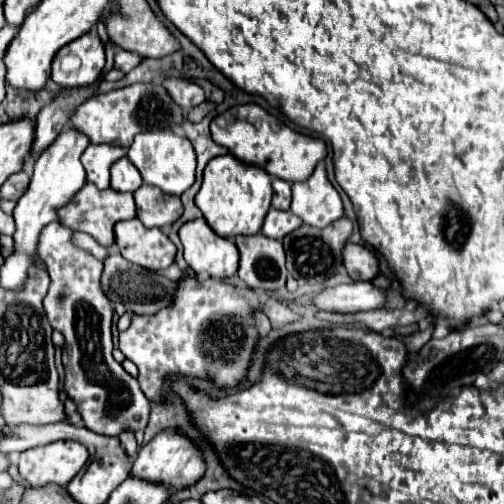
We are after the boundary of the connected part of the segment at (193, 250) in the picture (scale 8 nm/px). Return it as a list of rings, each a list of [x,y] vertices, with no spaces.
[[[204,219],[188,221],[180,227],[184,259],[196,275],[228,279],[238,271],[238,249],[232,239],[216,235]]]

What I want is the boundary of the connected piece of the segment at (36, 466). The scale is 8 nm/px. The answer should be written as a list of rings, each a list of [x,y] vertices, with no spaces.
[[[54,441],[24,451],[18,461],[18,473],[32,487],[42,487],[46,483],[68,485],[88,457],[88,449],[78,441]]]

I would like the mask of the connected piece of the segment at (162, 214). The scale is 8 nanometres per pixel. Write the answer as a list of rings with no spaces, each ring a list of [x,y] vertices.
[[[142,185],[134,191],[136,217],[146,227],[172,225],[182,215],[182,201],[176,195],[166,195],[158,187]]]

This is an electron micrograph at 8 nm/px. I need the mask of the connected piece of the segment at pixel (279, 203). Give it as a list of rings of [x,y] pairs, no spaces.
[[[272,179],[272,189],[274,189],[274,199],[272,199],[272,207],[274,209],[290,209],[290,183],[282,181],[282,179]]]

